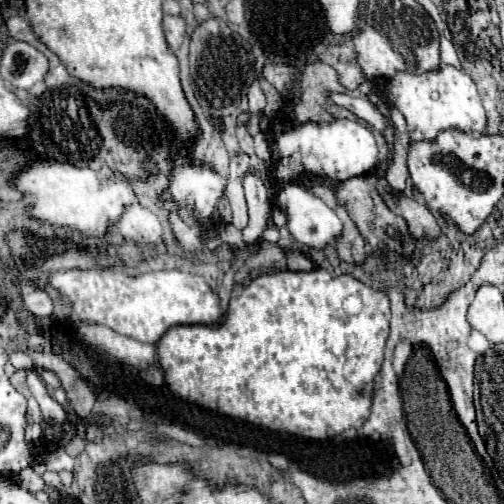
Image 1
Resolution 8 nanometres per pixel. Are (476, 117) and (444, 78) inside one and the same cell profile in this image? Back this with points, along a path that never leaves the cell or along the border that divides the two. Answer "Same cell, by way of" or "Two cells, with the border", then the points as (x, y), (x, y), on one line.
Same cell, by way of (461, 96)

